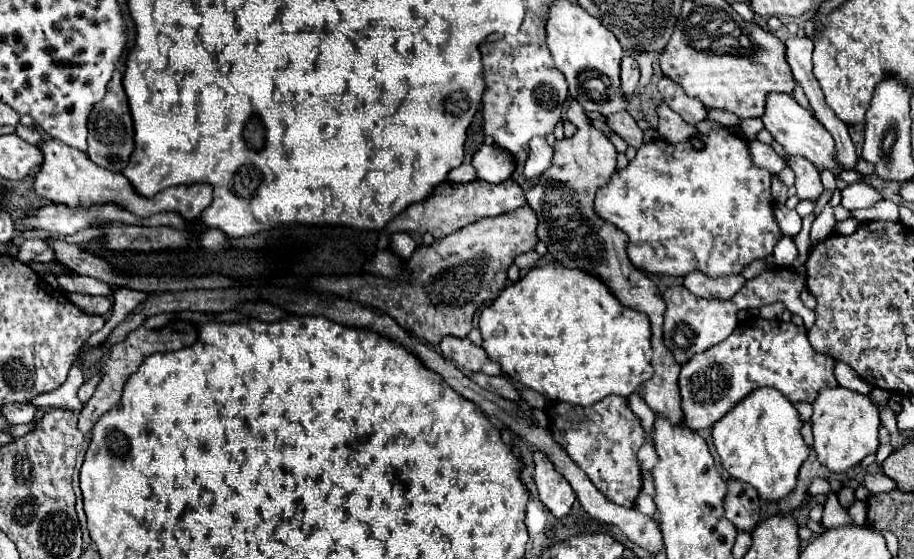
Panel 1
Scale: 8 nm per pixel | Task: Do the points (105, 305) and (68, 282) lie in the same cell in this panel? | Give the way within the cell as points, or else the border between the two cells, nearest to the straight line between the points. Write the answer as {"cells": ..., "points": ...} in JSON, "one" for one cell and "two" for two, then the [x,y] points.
{"cells":"two","points":[[67,293],[71,292],[89,294],[92,296],[111,297]]}

